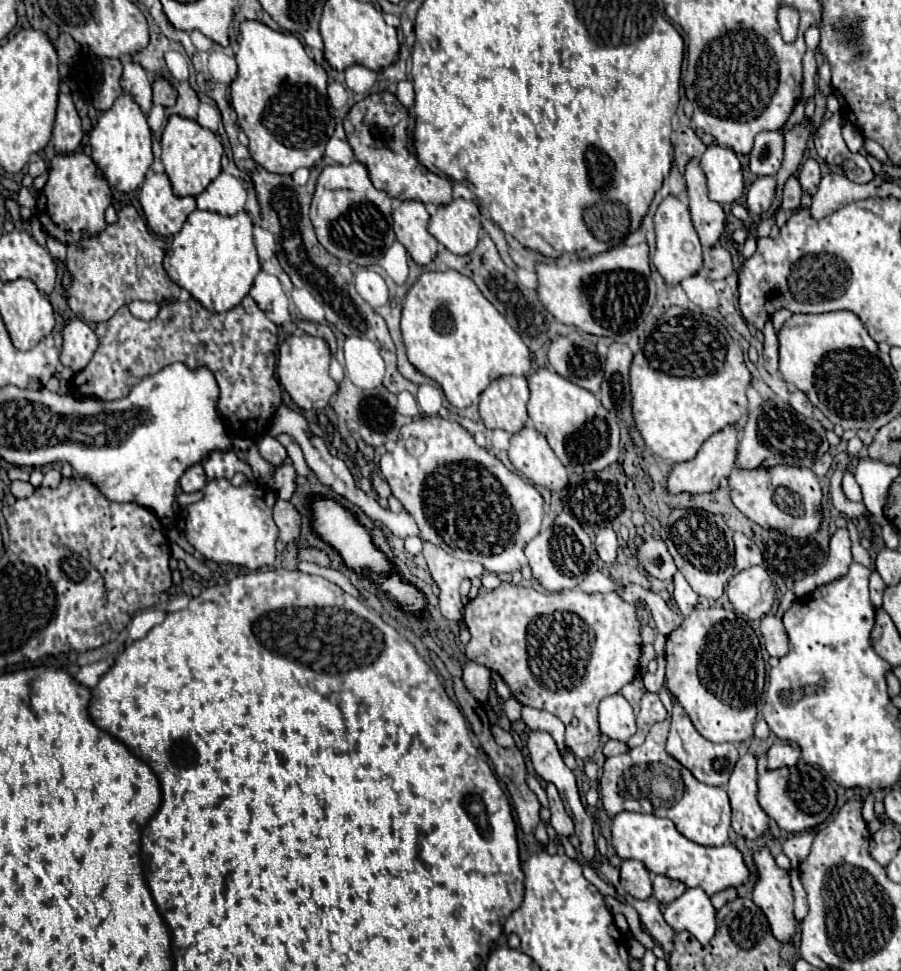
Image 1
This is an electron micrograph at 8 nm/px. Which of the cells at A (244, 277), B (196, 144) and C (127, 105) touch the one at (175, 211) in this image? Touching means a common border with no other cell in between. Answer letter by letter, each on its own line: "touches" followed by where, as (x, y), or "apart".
A: touches (184, 223)
B: touches (173, 190)
C: touches (143, 180)

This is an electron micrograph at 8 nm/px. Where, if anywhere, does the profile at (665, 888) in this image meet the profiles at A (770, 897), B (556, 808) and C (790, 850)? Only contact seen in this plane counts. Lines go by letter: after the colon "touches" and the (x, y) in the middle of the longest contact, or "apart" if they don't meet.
A: apart
B: apart
C: apart

